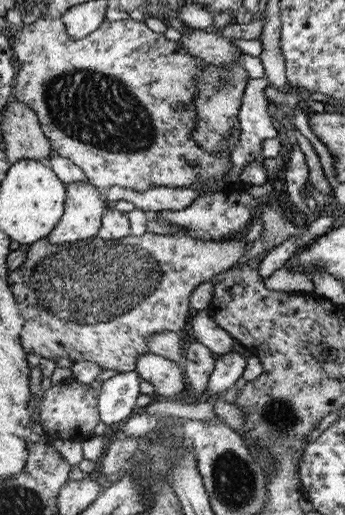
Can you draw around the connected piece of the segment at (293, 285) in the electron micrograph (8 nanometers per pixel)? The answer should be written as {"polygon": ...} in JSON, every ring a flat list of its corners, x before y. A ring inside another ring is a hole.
{"polygon":[[286,263,278,271,266,278,264,281,266,289,272,291,290,291,294,293,314,293,314,284,311,276,302,270,293,269]]}

